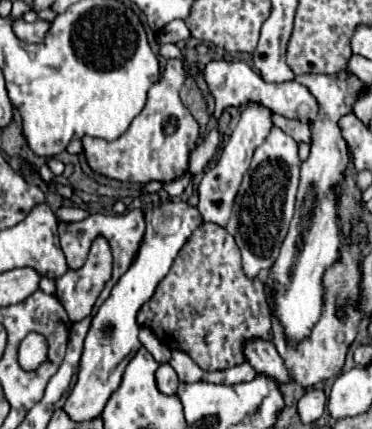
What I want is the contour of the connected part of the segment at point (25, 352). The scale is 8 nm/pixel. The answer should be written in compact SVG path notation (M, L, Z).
M28 333L18 349L18 363L24 371L34 371L46 361L46 339L38 333Z

